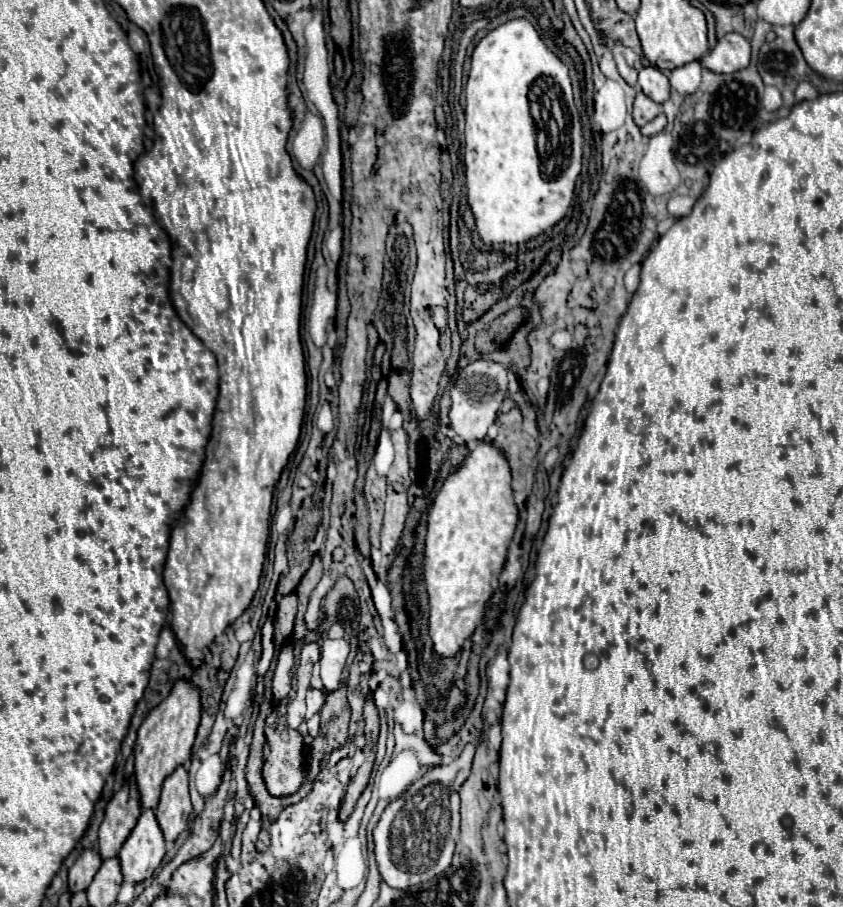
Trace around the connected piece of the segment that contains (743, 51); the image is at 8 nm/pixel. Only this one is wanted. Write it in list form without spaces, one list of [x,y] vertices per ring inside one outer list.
[[[731,32],[725,34],[715,44],[707,58],[701,58],[701,64],[711,72],[737,72],[749,66],[749,58],[751,58],[749,40],[737,32]]]

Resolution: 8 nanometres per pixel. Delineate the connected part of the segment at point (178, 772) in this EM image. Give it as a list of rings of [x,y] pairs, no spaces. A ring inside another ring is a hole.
[[[177,766],[161,786],[161,798],[155,808],[155,816],[167,842],[173,842],[187,828],[187,818],[191,814],[187,778],[187,768]]]

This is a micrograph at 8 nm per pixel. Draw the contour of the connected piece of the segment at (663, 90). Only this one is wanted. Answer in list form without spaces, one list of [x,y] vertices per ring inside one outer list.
[[[653,66],[643,68],[639,72],[637,84],[639,84],[641,92],[645,96],[649,96],[657,104],[661,104],[661,102],[665,102],[669,98],[669,80],[659,68],[653,68]]]

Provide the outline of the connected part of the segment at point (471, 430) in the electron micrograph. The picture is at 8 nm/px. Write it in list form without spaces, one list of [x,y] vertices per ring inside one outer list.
[[[475,360],[469,366],[465,366],[451,388],[451,434],[457,440],[457,444],[465,444],[469,440],[481,440],[487,436],[489,426],[499,418],[499,408],[501,402],[507,394],[507,384],[509,384],[509,370],[497,362],[489,360]]]

